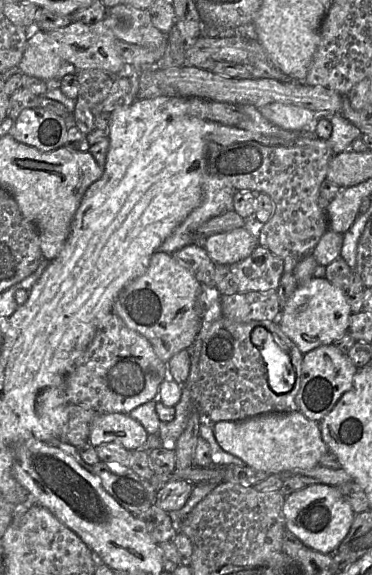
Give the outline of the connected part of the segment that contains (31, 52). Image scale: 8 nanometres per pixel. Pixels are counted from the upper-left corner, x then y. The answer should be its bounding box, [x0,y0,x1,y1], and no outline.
[18,30,65,81]

